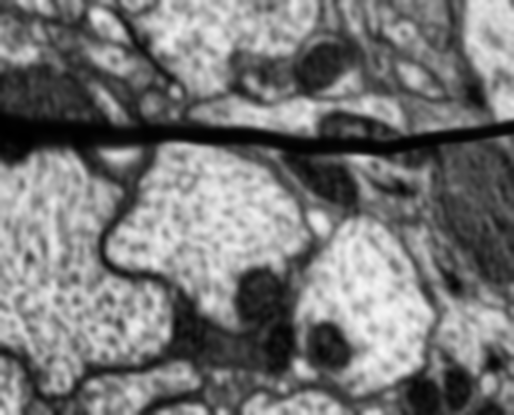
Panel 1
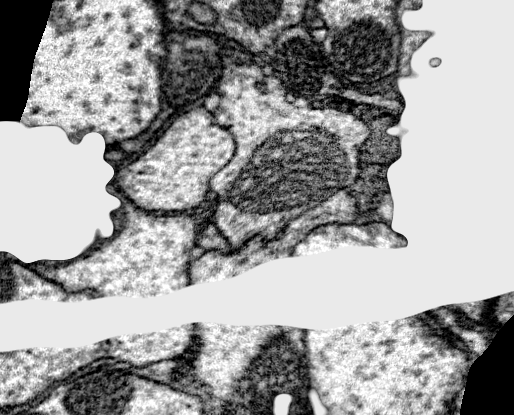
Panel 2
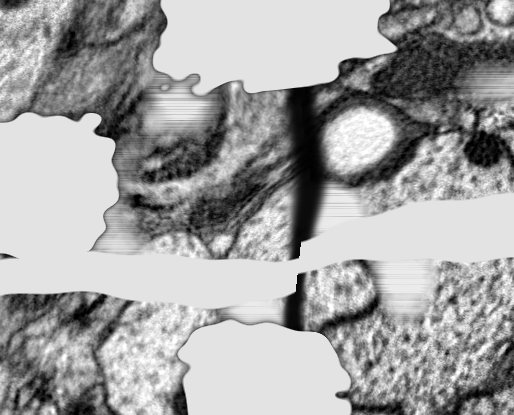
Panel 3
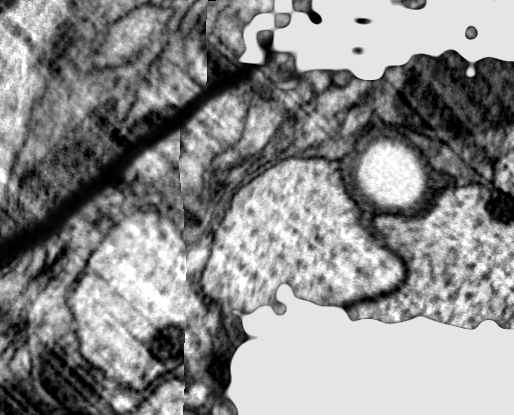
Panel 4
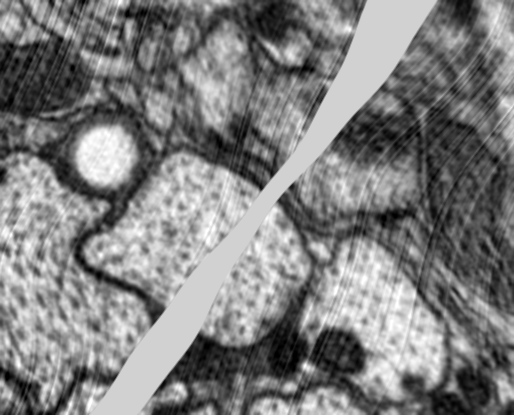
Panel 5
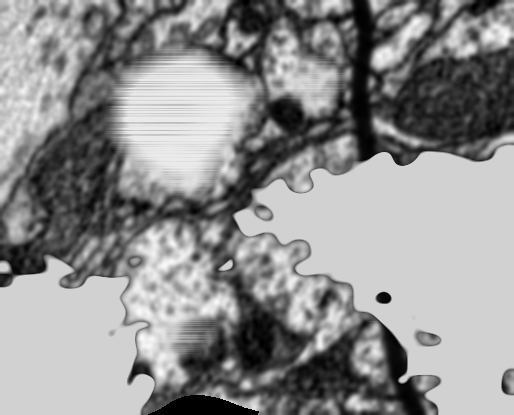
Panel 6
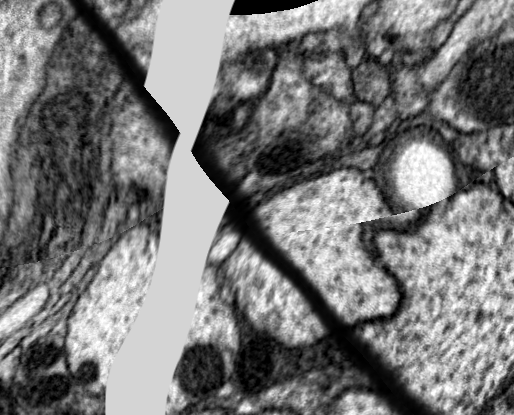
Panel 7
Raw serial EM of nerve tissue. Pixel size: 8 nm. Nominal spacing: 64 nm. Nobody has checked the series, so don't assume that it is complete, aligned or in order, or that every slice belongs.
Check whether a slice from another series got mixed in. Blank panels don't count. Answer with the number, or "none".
2

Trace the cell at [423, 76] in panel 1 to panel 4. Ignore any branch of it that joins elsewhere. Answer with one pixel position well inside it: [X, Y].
[129, 36]

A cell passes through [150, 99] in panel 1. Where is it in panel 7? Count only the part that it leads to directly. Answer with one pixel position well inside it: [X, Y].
[371, 85]

